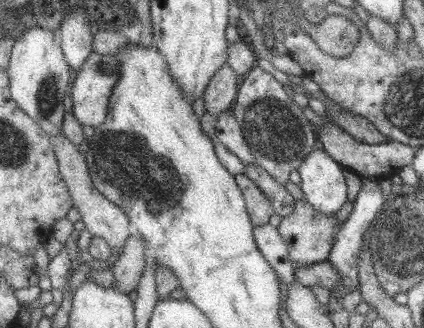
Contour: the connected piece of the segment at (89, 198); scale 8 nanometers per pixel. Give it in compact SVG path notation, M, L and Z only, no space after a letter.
M58 133L55 137L50 137L49 139L53 144L53 153L58 164L60 179L66 185L73 208L80 213L80 221L84 223L85 230L88 230L93 237L102 239L109 249L117 250L117 256L120 256L124 242L133 233L132 226L126 214L118 209L118 206L102 197L102 194L98 190L94 189L88 175L88 168L85 166L87 155L82 150L78 150L77 146L73 142L70 142L70 139L67 139L62 133Z

